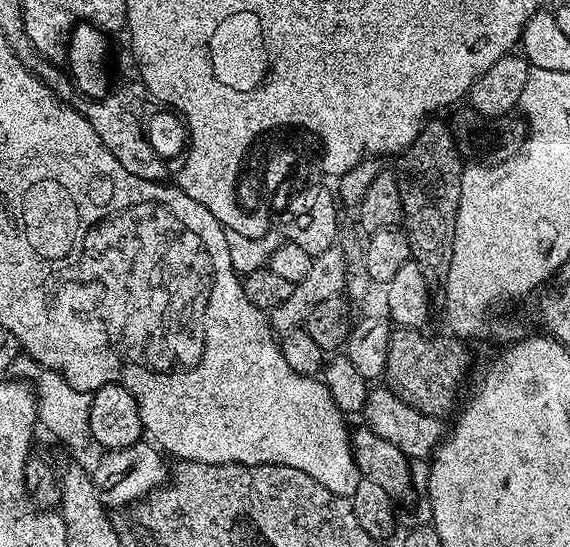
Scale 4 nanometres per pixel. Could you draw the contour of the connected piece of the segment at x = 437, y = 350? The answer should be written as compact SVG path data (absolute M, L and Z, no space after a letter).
M399 327L393 328L389 335L383 380L397 397L407 398L430 417L443 418L444 413L451 414L457 408L456 396L468 377L472 357L464 346L467 344L452 337L427 337L420 329Z

